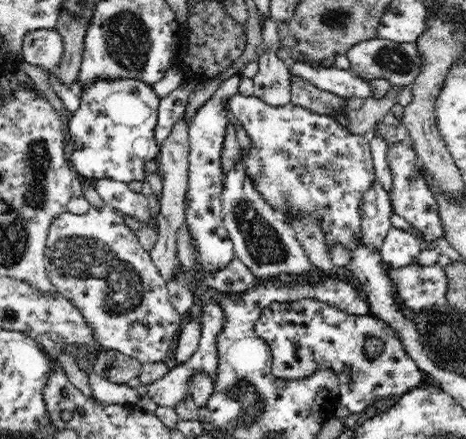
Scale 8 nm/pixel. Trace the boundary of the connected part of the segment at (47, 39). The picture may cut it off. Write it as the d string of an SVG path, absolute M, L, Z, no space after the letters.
M55 27L37 29L24 38L21 50L23 61L52 72L62 61L64 42Z

